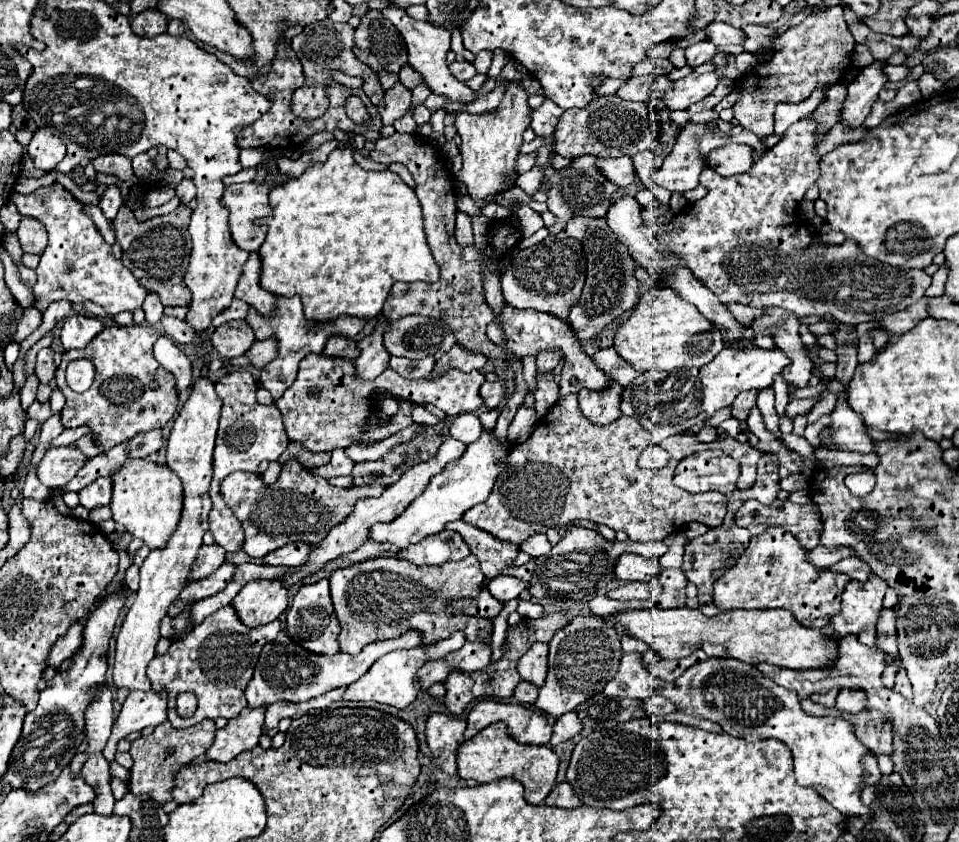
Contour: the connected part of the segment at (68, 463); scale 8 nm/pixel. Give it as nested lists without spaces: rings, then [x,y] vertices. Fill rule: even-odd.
[[[77,445],[49,447],[37,467],[37,477],[45,487],[59,489],[65,483],[69,483],[77,475],[79,467],[83,467],[85,463],[87,457],[77,449]]]

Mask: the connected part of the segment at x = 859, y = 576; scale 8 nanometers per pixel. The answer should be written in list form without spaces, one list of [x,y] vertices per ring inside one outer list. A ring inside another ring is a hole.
[[[847,557],[847,559],[839,561],[839,563],[835,563],[833,567],[827,567],[827,571],[843,573],[851,581],[861,581],[861,583],[865,583],[865,579],[869,579],[869,575],[871,575],[869,567],[861,559],[857,559],[857,557]]]

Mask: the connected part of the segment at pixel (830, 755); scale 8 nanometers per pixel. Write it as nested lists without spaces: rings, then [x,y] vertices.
[[[629,653],[621,659],[617,675],[605,685],[605,695],[647,701],[653,693],[659,693],[673,701],[681,713],[711,719],[733,737],[779,739],[787,743],[793,753],[795,779],[799,785],[815,789],[845,817],[859,817],[865,823],[873,821],[873,811],[861,803],[861,791],[867,783],[877,785],[881,781],[881,771],[877,757],[861,745],[855,737],[855,727],[849,721],[807,715],[793,691],[775,685],[755,665],[737,659],[711,659],[697,663],[673,683],[663,683],[643,667],[641,657],[641,653]]]

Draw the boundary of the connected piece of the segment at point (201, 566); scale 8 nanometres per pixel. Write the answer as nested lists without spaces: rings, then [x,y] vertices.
[[[217,543],[203,545],[193,563],[193,575],[189,577],[189,583],[213,575],[223,561],[225,561],[225,549],[221,545],[217,545]]]

